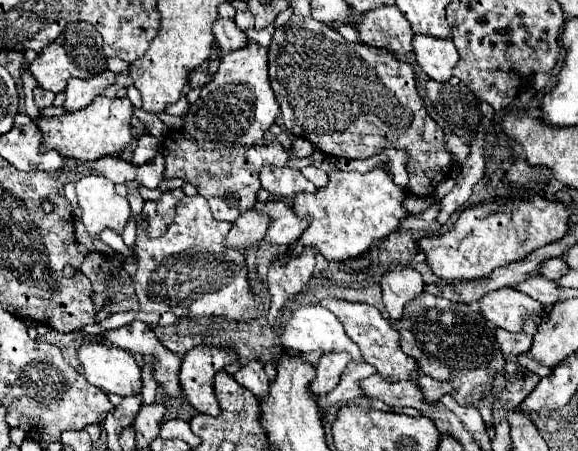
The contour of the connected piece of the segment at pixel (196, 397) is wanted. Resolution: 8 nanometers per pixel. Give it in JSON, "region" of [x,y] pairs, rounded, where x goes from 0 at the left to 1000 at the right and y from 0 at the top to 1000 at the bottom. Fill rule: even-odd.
{"region":[[[341,767],[317,794],[310,847],[327,896],[341,905],[348,918],[382,918],[382,900],[369,865],[369,843],[372,829],[382,825],[393,807],[410,807],[410,785],[403,776],[362,767]]]}

